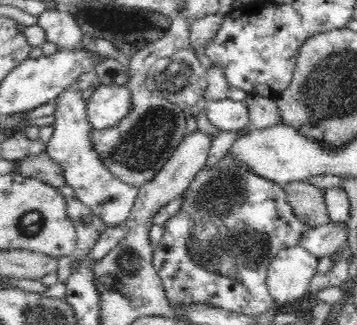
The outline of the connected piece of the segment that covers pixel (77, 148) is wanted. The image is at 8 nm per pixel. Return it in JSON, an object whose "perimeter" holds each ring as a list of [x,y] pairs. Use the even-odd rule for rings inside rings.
{"perimeter":[[[73,85],[65,89],[55,101],[57,109],[54,113],[56,118],[54,133],[51,140],[46,143],[48,146],[46,154],[63,168],[66,184],[74,189],[76,198],[87,205],[95,215],[101,217],[107,227],[125,223],[135,206],[138,189],[115,177],[103,165],[99,154],[93,150],[91,144],[93,127],[88,121],[87,103],[83,99],[82,91]]]}

